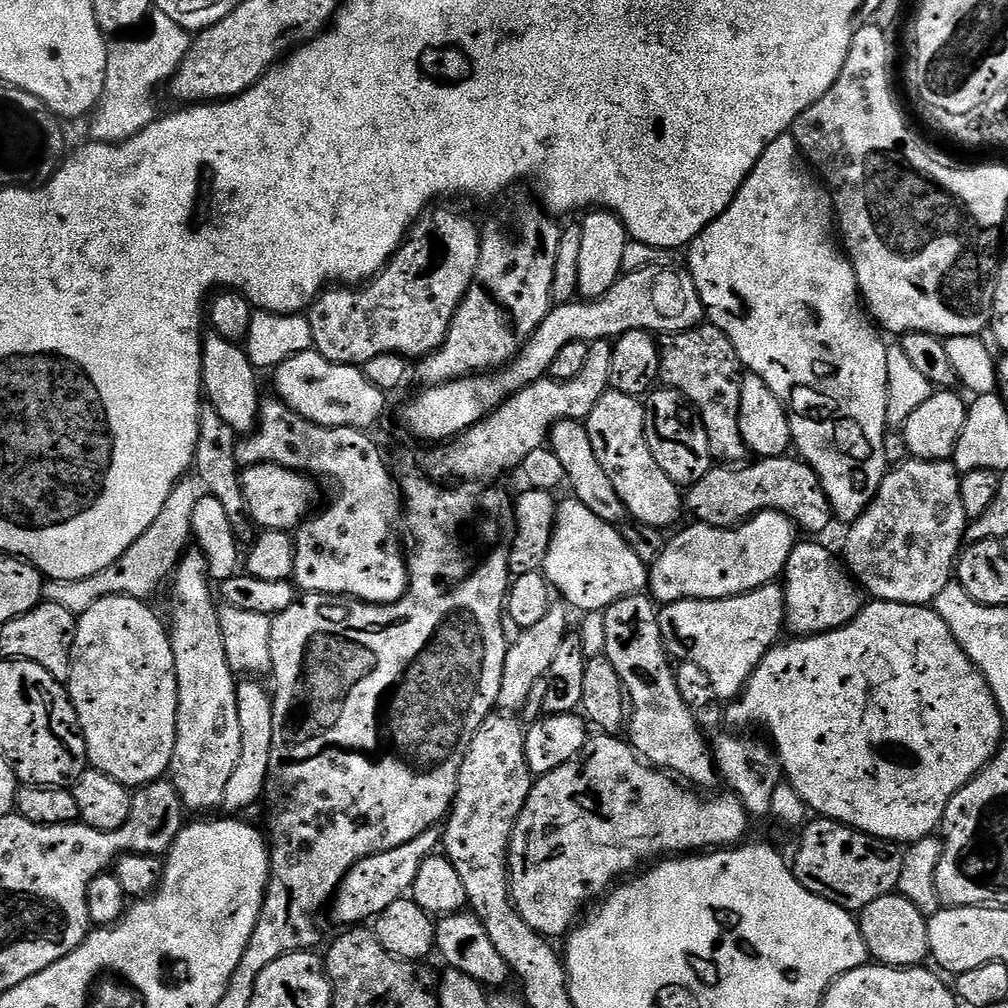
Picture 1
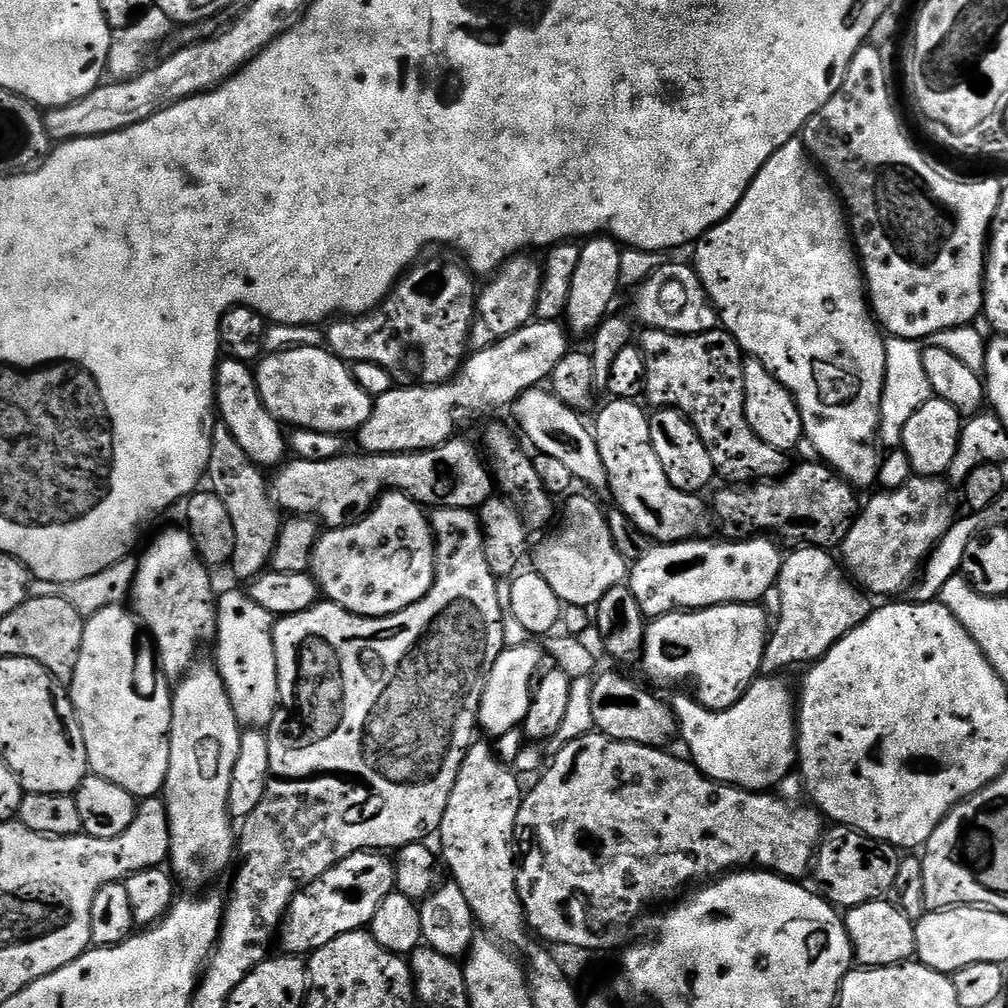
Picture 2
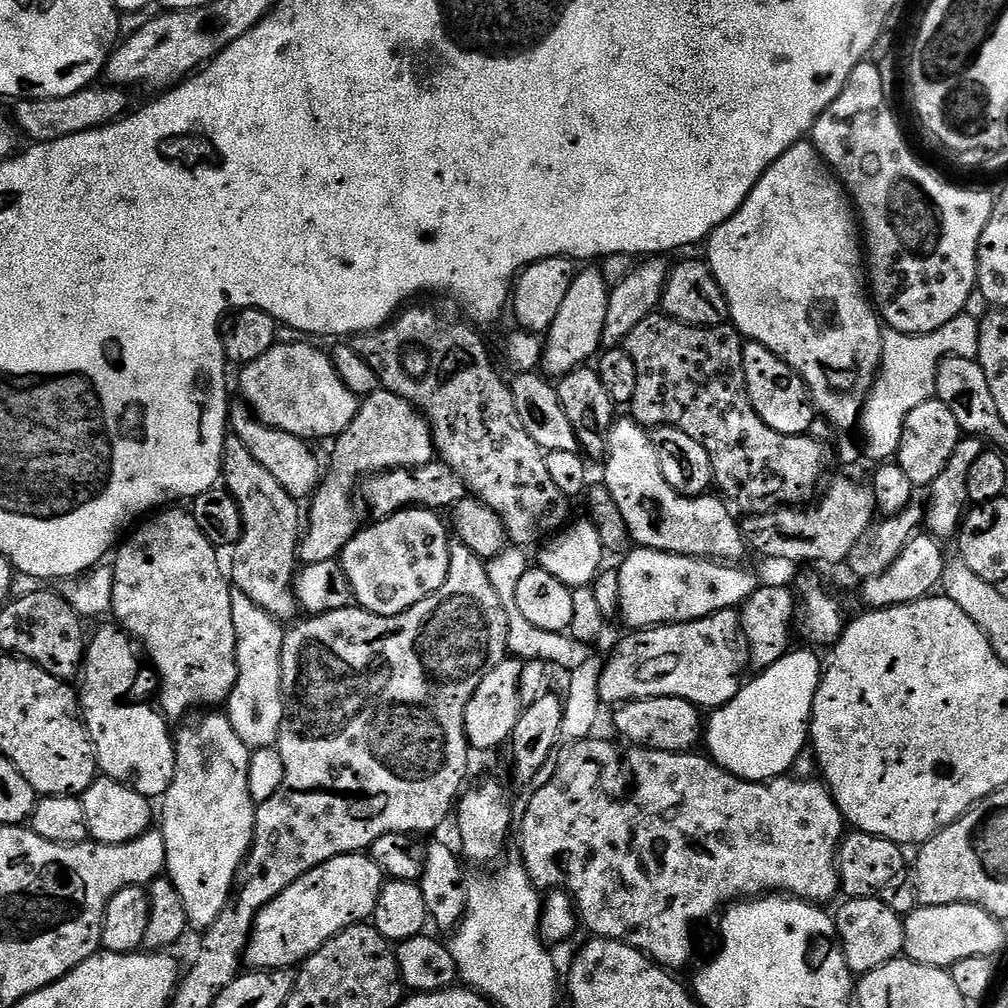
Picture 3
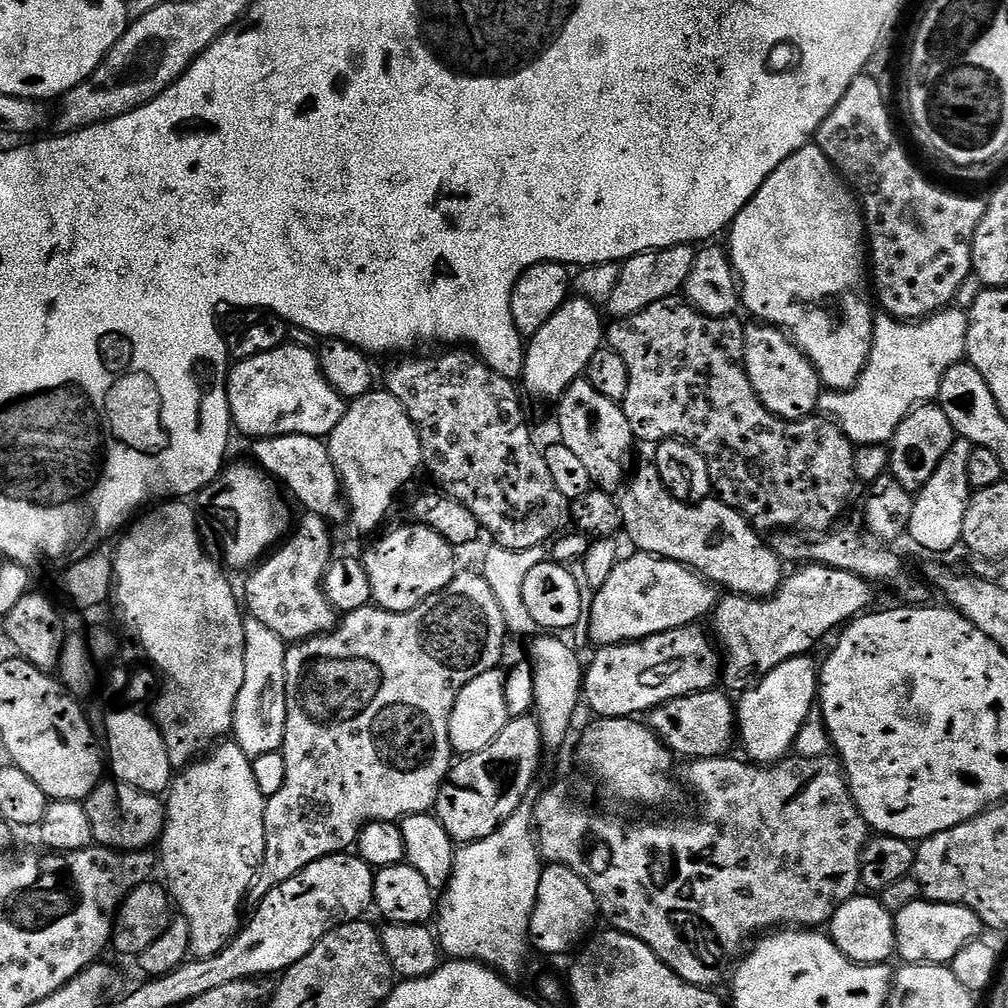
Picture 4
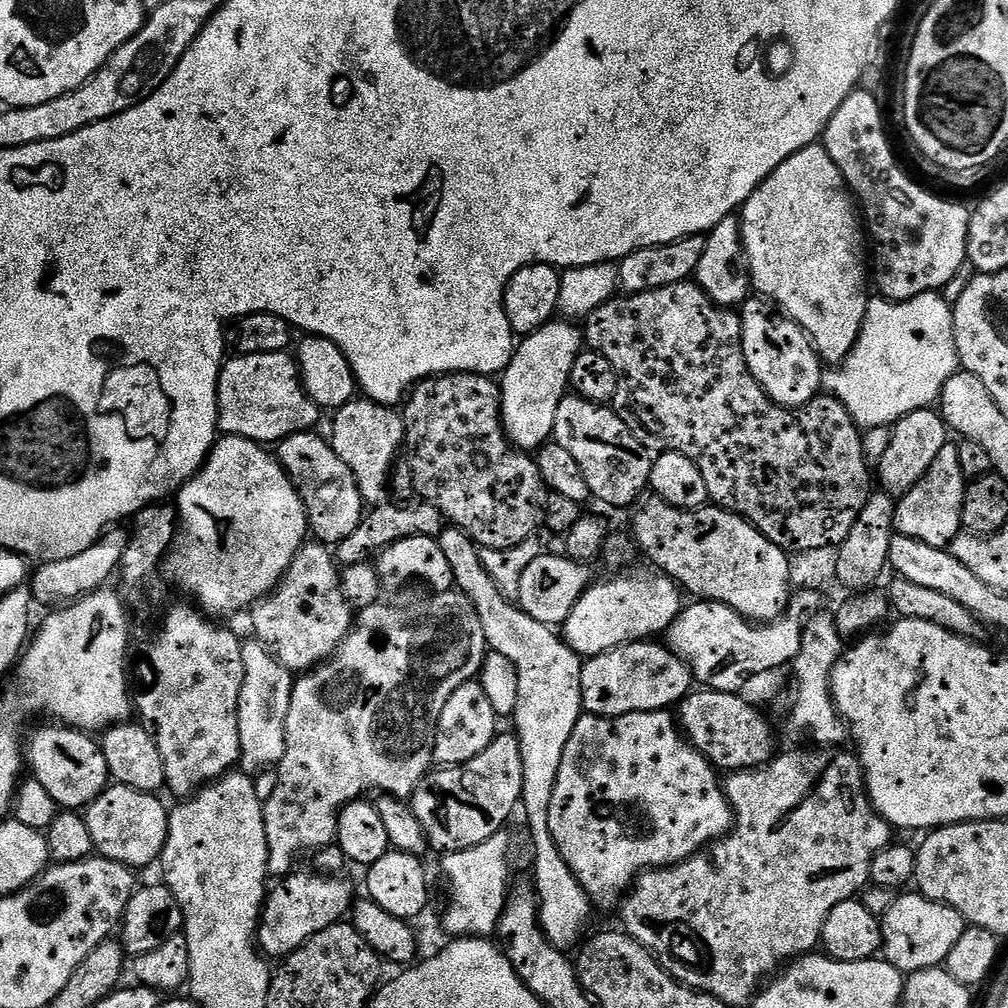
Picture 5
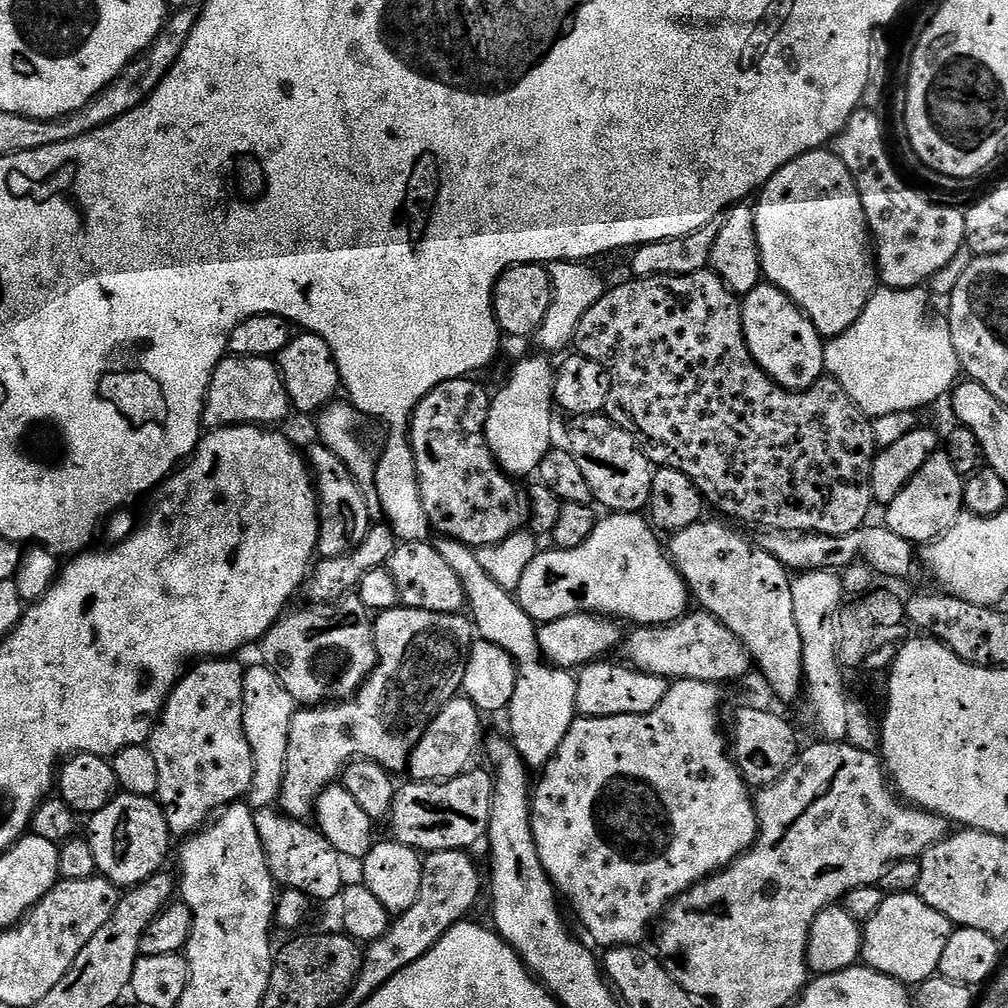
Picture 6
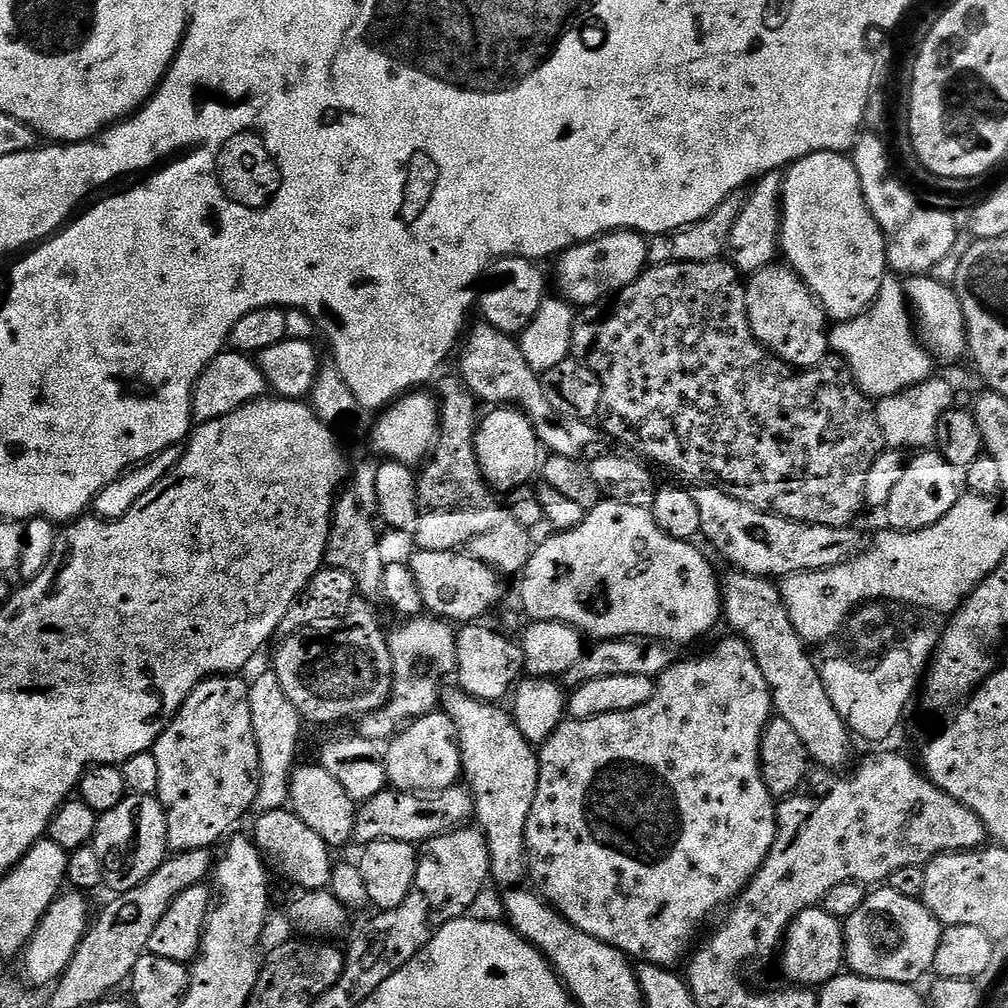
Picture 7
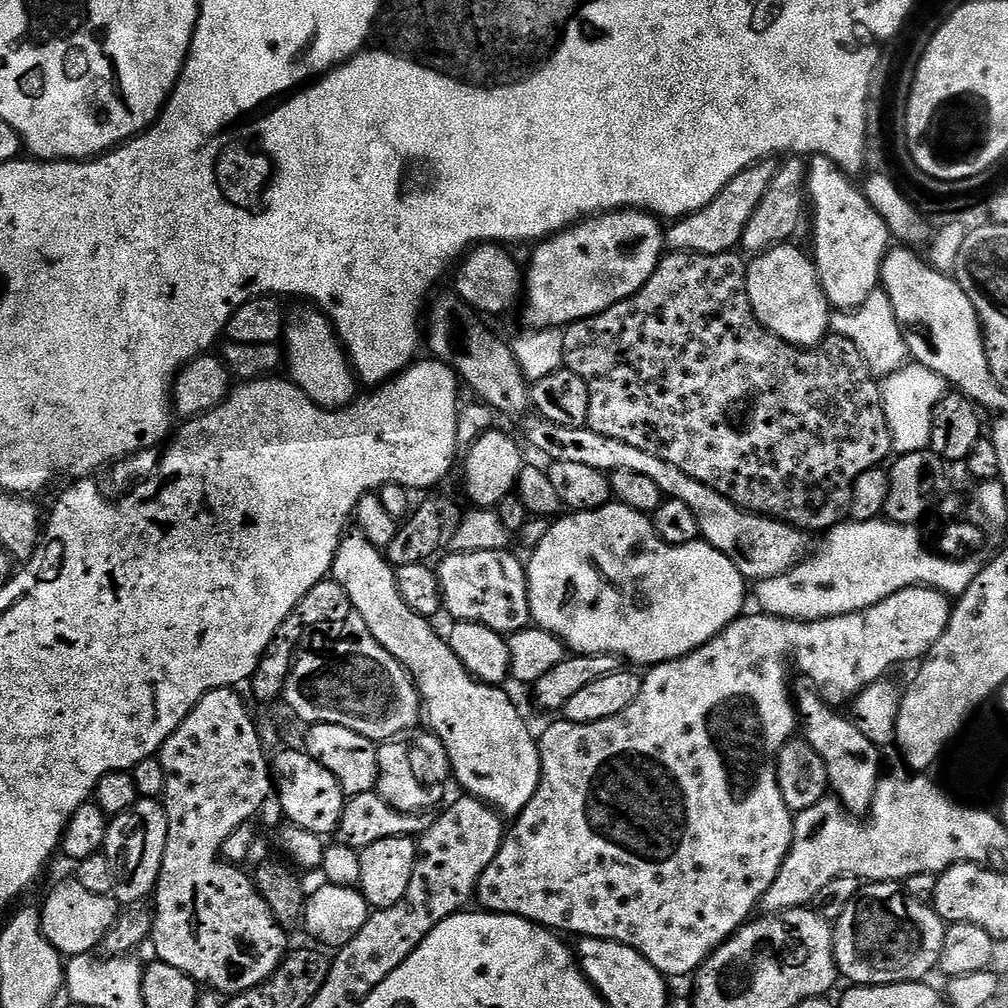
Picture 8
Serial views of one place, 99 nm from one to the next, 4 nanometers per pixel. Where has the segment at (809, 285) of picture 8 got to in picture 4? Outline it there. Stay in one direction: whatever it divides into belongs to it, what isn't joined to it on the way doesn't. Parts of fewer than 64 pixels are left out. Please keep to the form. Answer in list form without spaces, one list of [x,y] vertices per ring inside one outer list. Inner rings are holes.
[[[763,322],[745,323],[744,369],[748,371],[750,386],[754,386],[762,406],[778,418],[806,419],[817,411],[822,391],[820,376],[788,333]]]

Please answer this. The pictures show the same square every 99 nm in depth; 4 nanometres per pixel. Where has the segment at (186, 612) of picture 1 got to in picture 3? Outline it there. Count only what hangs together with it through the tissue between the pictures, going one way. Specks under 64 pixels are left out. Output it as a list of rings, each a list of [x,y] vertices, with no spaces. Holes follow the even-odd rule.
[[[208,710],[197,716],[200,716],[197,720],[189,719],[183,725],[185,728],[175,733],[176,773],[163,794],[164,805],[158,808],[158,831],[166,842],[166,875],[174,882],[182,898],[182,906],[186,906],[189,925],[203,930],[212,925],[214,918],[218,918],[233,899],[236,871],[239,868],[241,871],[252,850],[252,831],[258,805],[250,798],[248,789],[252,752],[242,738],[234,734],[227,715],[220,710]]]

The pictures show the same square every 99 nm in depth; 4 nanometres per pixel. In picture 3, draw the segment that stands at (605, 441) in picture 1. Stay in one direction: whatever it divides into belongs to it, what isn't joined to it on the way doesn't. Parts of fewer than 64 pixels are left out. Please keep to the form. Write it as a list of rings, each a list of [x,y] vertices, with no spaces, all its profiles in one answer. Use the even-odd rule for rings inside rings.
[[[617,419],[608,431],[608,451],[604,464],[602,482],[610,490],[610,498],[622,510],[622,518],[626,518],[626,526],[632,535],[633,545],[641,548],[653,548],[659,552],[673,552],[676,556],[695,556],[717,562],[740,562],[746,553],[746,545],[737,517],[728,513],[729,505],[719,495],[681,496],[666,478],[662,478],[662,466],[658,466],[658,450],[654,450],[651,435],[641,428],[637,420]]]

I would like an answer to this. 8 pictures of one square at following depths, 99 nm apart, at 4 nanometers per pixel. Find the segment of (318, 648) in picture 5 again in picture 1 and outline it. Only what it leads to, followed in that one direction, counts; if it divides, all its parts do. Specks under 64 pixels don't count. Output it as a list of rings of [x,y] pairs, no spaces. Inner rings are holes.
[[[210,406],[201,407],[200,421],[198,422],[198,446],[196,447],[196,458],[194,461],[195,475],[202,478],[207,495],[218,498],[226,514],[230,514],[232,528],[241,541],[248,542],[253,539],[254,525],[248,518],[248,507],[242,494],[238,465],[236,462],[236,446],[238,433],[226,426],[226,421]]]

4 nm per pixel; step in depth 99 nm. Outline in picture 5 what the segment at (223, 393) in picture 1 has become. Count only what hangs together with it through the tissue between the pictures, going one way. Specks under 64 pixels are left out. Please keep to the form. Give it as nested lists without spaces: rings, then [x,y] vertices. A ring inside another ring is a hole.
[[[310,431],[286,437],[278,445],[278,459],[300,489],[311,535],[321,544],[335,546],[356,533],[366,511],[366,501],[348,463],[338,458],[325,437],[323,440],[316,435]]]

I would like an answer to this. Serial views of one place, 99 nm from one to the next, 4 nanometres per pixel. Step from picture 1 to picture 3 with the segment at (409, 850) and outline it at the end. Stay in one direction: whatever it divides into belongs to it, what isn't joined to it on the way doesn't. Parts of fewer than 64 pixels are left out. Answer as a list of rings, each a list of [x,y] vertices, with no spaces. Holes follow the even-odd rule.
[[[368,854],[335,856],[330,862],[322,862],[322,866],[314,866],[258,913],[243,963],[252,970],[295,969],[342,930],[365,923],[376,908],[385,883],[384,872]]]

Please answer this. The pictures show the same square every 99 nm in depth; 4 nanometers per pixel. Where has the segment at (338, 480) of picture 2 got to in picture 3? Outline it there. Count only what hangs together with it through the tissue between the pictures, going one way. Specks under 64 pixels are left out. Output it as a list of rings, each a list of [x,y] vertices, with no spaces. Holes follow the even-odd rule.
[[[434,458],[417,468],[391,468],[388,472],[377,472],[365,479],[358,488],[358,500],[373,521],[385,520],[404,508],[413,506],[433,510],[451,510],[459,500],[465,499],[466,489],[462,478],[450,470],[444,461]]]

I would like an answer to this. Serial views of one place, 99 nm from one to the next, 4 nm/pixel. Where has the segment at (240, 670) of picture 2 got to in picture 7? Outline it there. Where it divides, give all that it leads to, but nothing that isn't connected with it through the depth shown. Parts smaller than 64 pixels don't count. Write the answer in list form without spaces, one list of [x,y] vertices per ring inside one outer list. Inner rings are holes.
[[[268,670],[256,681],[253,679],[248,693],[250,694],[250,722],[254,722],[254,738],[258,742],[260,759],[260,785],[254,808],[260,814],[278,811],[283,809],[290,800],[292,773],[297,763],[296,751],[300,748],[302,717],[294,702],[286,698],[286,690],[282,690],[282,682],[278,682],[275,671]]]

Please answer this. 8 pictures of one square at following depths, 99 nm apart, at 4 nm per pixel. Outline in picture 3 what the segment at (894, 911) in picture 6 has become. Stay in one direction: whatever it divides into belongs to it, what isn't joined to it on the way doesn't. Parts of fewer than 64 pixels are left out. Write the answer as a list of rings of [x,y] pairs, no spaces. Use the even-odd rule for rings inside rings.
[[[973,904],[917,906],[911,914],[903,917],[903,922],[903,955],[935,968],[951,969],[952,965],[962,962],[962,958],[995,957],[996,951],[1004,944],[1005,925]]]

